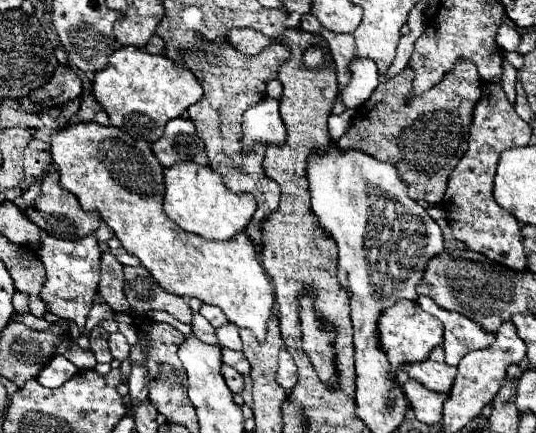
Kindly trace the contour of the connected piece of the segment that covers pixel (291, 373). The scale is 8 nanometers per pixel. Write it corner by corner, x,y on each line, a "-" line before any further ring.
281,348
279,352
279,370
277,370
277,382
285,388
285,390
291,390
297,382
297,368
295,368
295,362
291,358
291,354

